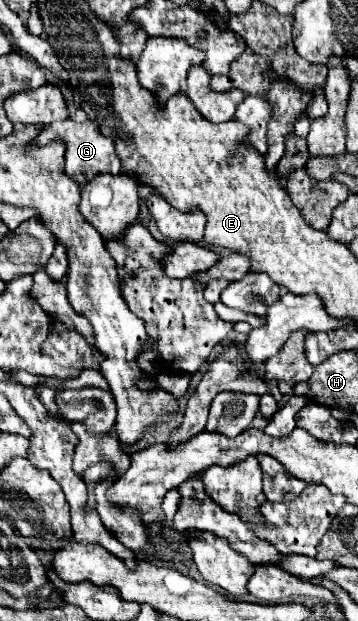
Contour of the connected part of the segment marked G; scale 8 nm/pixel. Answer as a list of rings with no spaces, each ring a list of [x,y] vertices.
[[[60,120],[60,122],[52,122],[48,124],[48,128],[44,128],[44,132],[38,136],[40,144],[46,144],[54,138],[62,138],[66,142],[66,174],[70,178],[74,178],[78,184],[90,182],[94,176],[102,173],[111,173],[117,175],[122,166],[120,159],[115,152],[115,144],[112,146],[110,138],[102,136],[96,122],[86,120],[86,122],[74,122],[74,120]]]

